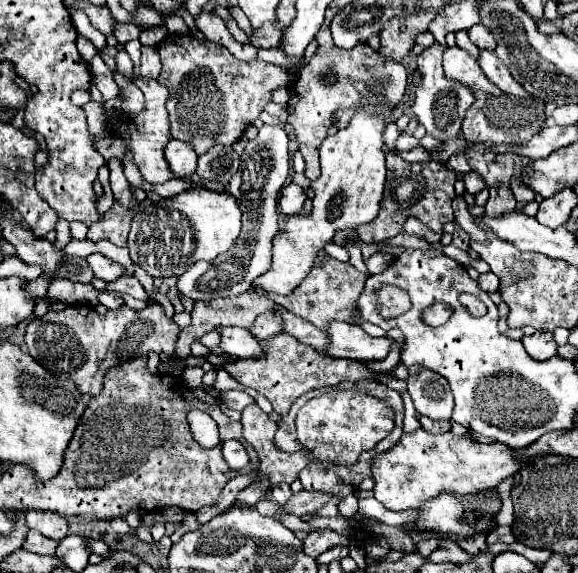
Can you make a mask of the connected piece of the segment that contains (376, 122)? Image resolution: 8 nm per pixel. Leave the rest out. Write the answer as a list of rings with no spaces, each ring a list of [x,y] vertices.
[[[367,93],[349,125],[321,143],[321,177],[311,183],[315,191],[313,211],[309,217],[289,217],[285,221],[283,231],[273,239],[273,267],[257,277],[253,285],[261,285],[271,293],[289,295],[313,267],[317,249],[333,241],[337,229],[355,229],[377,217],[385,185],[383,131],[393,109],[383,93]]]

